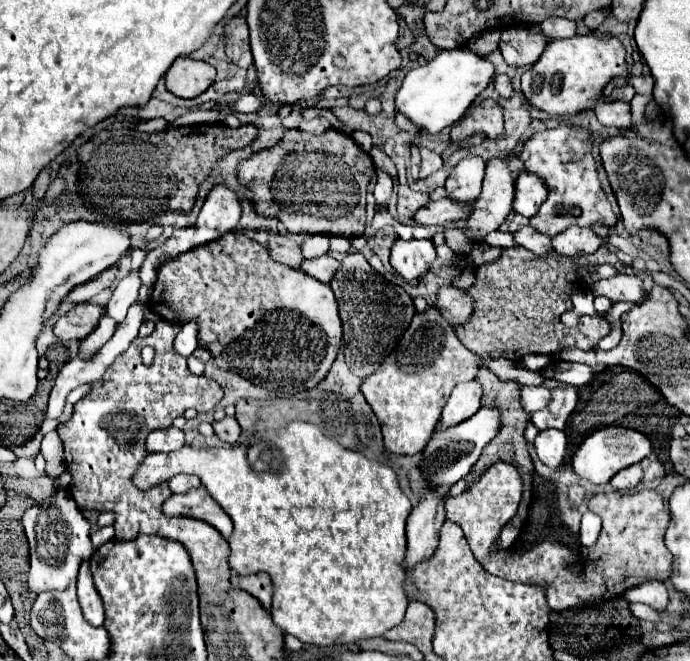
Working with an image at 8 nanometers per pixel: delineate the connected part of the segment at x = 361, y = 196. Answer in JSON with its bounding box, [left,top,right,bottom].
[240,128,372,240]

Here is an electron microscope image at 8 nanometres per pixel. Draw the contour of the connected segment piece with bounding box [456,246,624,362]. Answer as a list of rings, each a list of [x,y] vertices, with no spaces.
[[[606,246],[596,250],[594,254],[588,256],[578,256],[578,258],[566,258],[560,254],[548,254],[548,256],[536,256],[534,252],[526,248],[502,248],[500,260],[492,264],[484,264],[476,268],[476,284],[466,290],[474,300],[476,300],[476,310],[474,316],[466,326],[456,328],[456,336],[460,342],[474,354],[480,354],[482,358],[510,358],[512,362],[520,362],[524,354],[554,354],[562,348],[580,348],[580,350],[594,350],[598,340],[604,338],[610,332],[610,324],[604,316],[582,316],[580,322],[574,328],[568,328],[562,324],[560,314],[572,310],[570,294],[578,286],[578,266],[594,266],[594,264],[612,264],[616,268],[624,268],[616,254],[612,254]]]

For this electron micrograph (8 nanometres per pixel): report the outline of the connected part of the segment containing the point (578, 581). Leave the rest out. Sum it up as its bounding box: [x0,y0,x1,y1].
[446,460,672,612]

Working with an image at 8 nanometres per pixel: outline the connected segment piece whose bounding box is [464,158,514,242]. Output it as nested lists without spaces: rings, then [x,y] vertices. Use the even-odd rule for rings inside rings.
[[[492,158],[486,164],[482,194],[474,202],[472,214],[464,222],[466,238],[478,242],[488,232],[498,230],[512,210],[512,200],[514,200],[514,174],[508,170],[508,162],[504,158]]]

